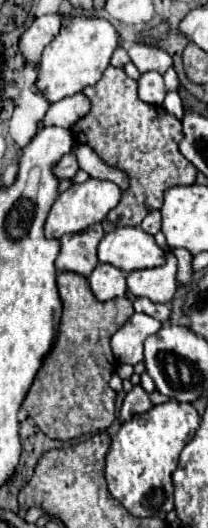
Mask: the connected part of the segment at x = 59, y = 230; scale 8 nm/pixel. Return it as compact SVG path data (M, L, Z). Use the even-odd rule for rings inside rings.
M87 179L85 183L75 183L71 189L59 195L59 199L53 203L47 223L45 223L45 237L49 239L59 239L67 233L79 233L85 231L87 227L103 221L107 213L119 203L121 199L121 189L113 181L103 181L103 179Z

